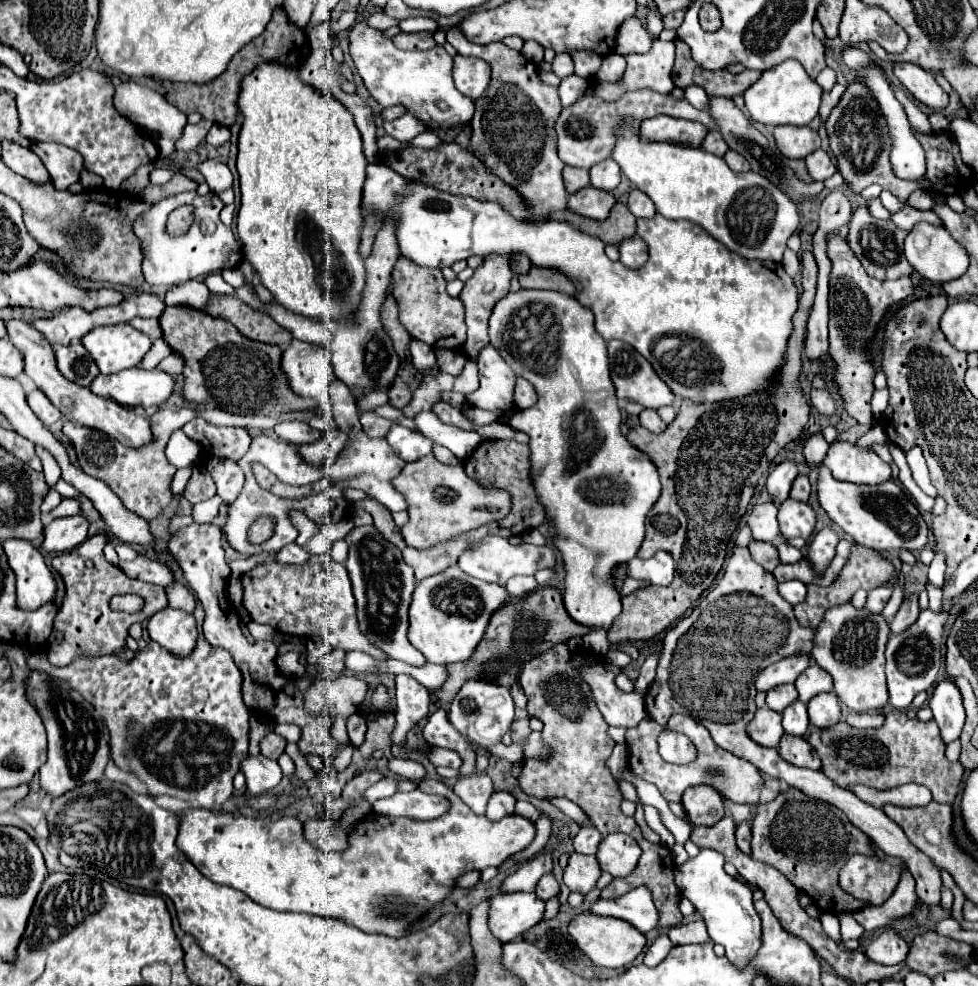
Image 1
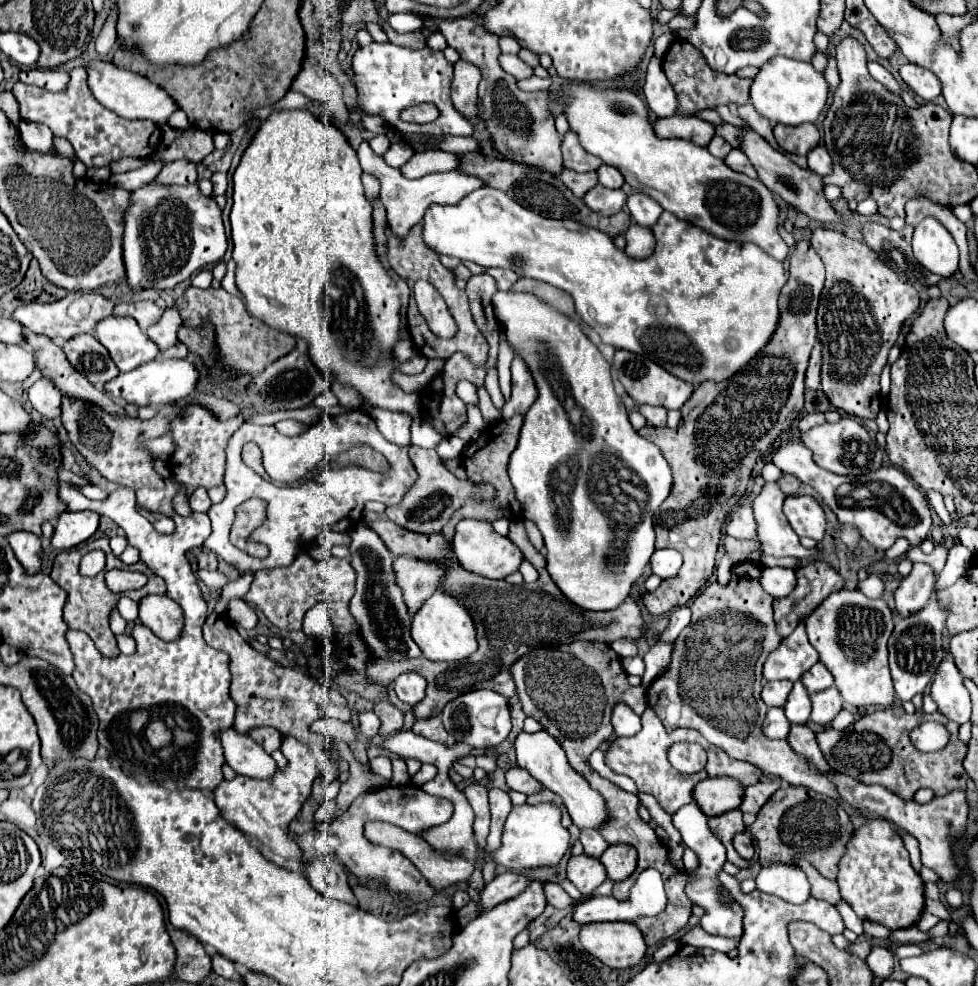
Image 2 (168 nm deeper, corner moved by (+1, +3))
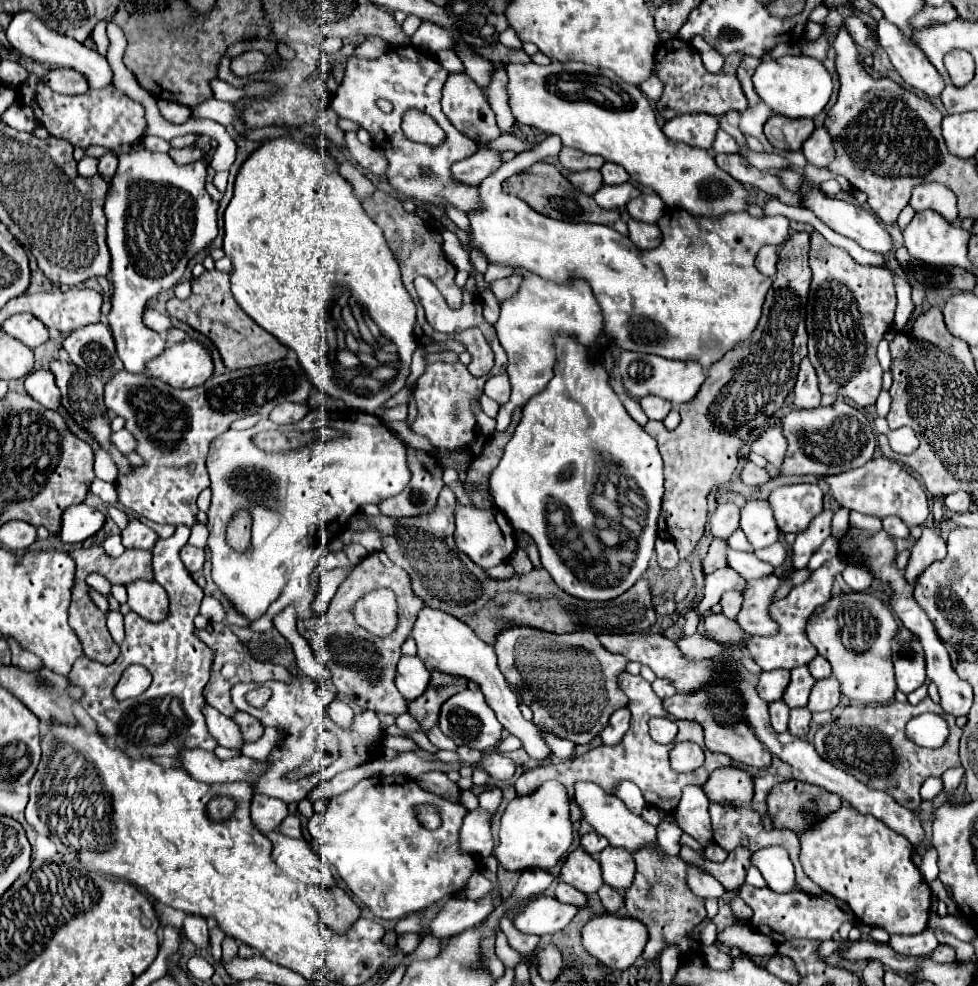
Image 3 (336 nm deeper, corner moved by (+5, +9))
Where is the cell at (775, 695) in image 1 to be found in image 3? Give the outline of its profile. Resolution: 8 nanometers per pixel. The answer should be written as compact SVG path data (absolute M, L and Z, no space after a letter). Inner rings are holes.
M771 670L771 672L763 672L757 684L757 692L765 702L775 702L781 700L785 694L785 688L789 684L789 670Z

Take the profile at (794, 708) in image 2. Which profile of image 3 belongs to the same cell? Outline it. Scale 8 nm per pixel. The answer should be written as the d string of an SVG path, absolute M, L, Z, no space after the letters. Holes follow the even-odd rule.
M801 666L801 668L795 668L791 670L791 682L785 690L785 704L789 708L797 708L797 706L807 706L807 700L809 700L809 692L815 684L815 678L809 674L809 668L807 666Z

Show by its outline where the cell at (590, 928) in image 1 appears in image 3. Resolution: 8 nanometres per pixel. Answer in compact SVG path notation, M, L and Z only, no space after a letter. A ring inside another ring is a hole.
M605 914L605 916L593 918L583 928L583 946L585 946L585 950L591 956L595 956L599 962L603 962L607 968L613 968L613 970L629 968L641 956L641 952L647 944L647 938L649 938L649 932L647 932L645 924L635 920L635 918L629 918L629 916Z

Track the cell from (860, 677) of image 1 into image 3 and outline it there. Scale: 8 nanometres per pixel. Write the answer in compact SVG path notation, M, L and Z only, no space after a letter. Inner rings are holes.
M841 594L831 598L821 614L813 614L807 624L807 636L817 652L829 660L841 692L861 704L887 704L897 690L891 640L897 634L897 622L889 608L871 594Z

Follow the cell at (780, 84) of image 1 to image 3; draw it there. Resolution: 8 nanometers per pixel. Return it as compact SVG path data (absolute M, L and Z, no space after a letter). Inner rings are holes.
M783 56L779 60L763 60L755 74L753 84L759 98L771 106L773 112L787 118L815 118L829 102L833 82L827 68L809 56Z

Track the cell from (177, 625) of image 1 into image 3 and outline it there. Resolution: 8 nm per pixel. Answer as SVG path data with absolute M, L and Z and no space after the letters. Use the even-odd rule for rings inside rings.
M137 580L125 586L127 588L127 604L139 616L159 622L169 614L169 598L157 582Z

